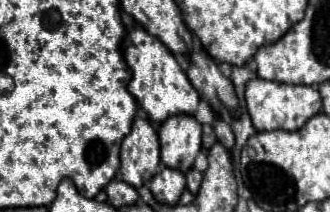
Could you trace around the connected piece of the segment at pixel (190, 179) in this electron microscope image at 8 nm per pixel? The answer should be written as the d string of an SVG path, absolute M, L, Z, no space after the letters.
M193 168L193 170L189 170L189 172L185 174L185 178L187 178L187 190L189 190L189 192L195 196L195 194L199 192L201 178L203 178L203 176L201 176L201 174L199 174L199 172Z

